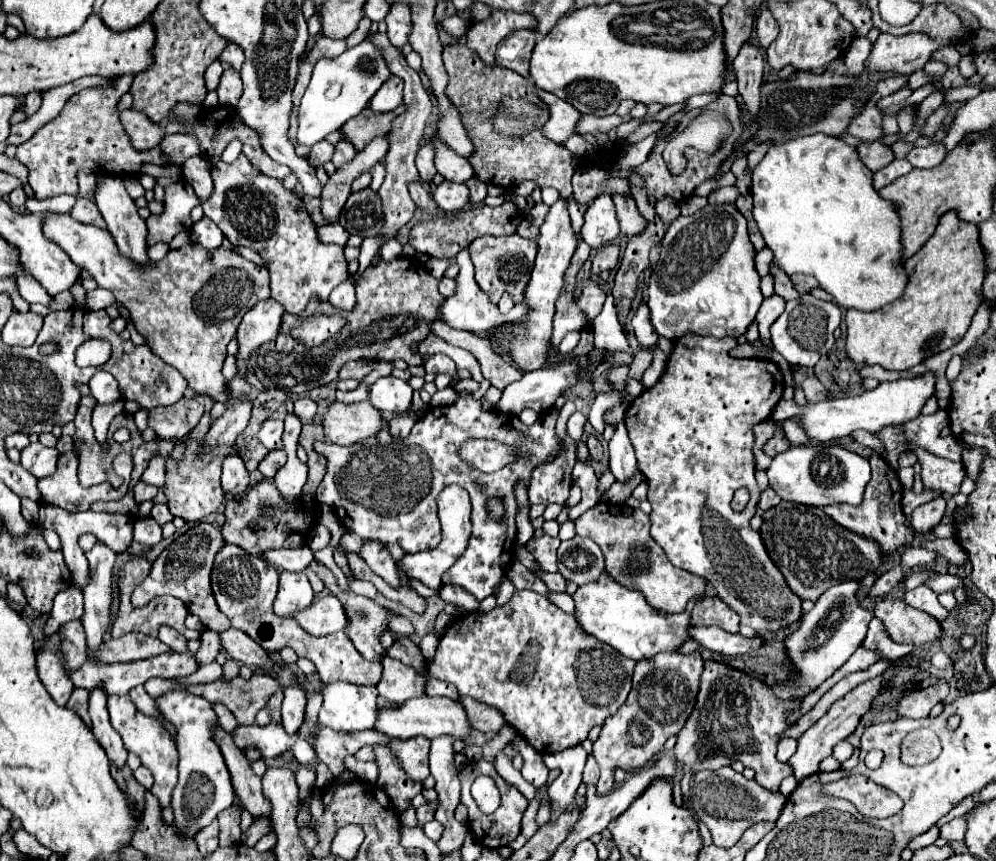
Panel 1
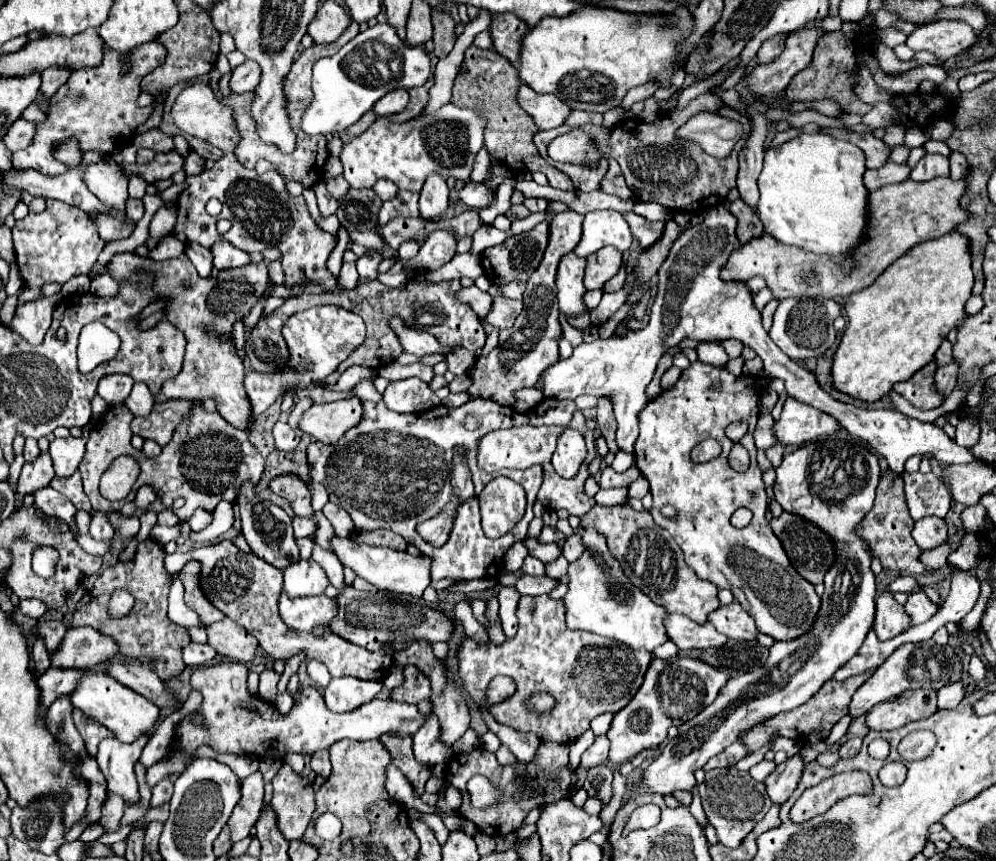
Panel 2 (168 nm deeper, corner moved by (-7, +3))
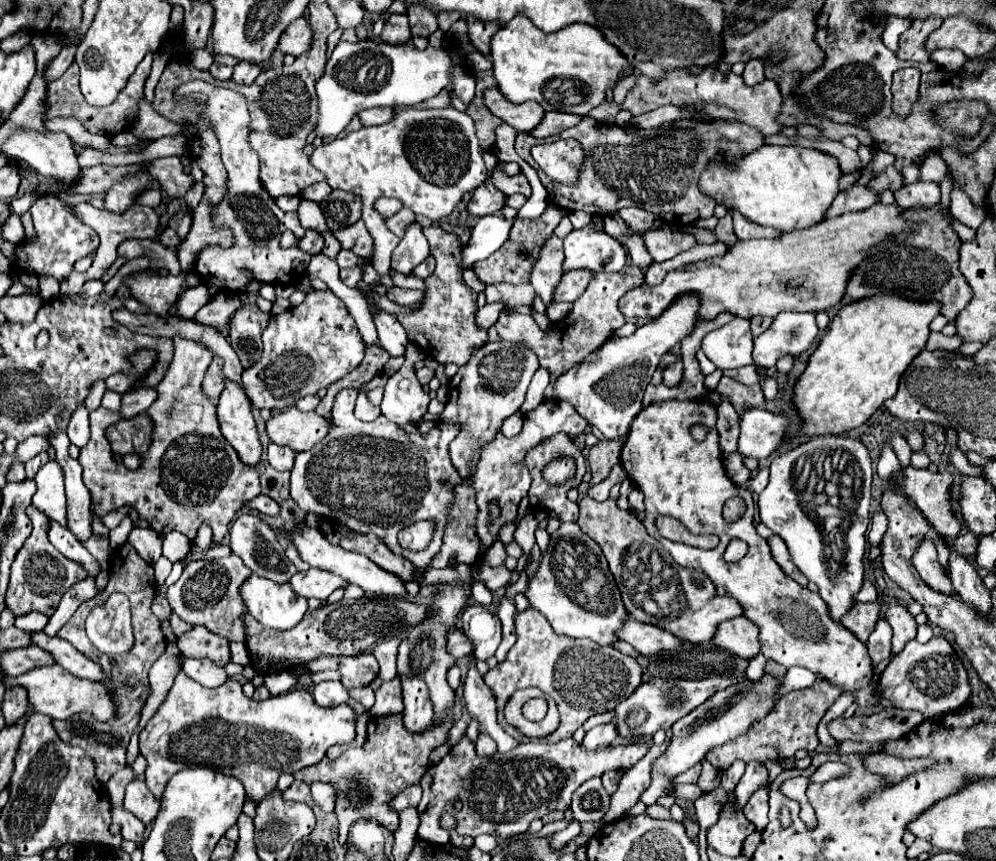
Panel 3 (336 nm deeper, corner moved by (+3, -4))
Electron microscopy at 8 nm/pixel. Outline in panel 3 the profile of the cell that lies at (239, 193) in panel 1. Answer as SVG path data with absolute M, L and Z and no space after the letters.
M191 80L181 84L175 90L177 98L189 96L189 94L207 94L207 104L205 112L201 114L203 120L211 124L211 128L217 134L217 140L221 144L221 160L227 168L227 190L225 196L219 204L211 208L213 224L221 228L229 228L233 232L233 246L223 248L223 246L207 246L197 254L197 264L195 270L205 278L207 284L215 284L221 290L227 292L239 292L241 290L241 268L249 268L257 280L265 280L269 284L293 284L301 280L307 272L311 254L299 250L299 248L289 248L283 250L279 246L279 238L285 230L293 230L297 236L303 236L305 230L299 222L297 212L283 212L277 204L275 198L269 196L269 192L263 188L259 180L259 160L257 154L249 148L247 144L247 134L249 134L249 112L247 112L247 102L239 92L213 86L201 80Z

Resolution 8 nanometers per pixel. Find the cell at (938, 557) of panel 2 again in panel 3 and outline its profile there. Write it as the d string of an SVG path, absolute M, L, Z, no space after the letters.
M963 532L957 536L957 540L953 542L953 550L959 554L959 556L969 556L973 552L977 552L977 540L971 532Z

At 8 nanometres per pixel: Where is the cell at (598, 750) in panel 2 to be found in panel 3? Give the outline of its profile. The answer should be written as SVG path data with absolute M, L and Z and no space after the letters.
M609 722L609 724L603 724L603 726L595 726L593 730L589 730L583 738L583 746L591 752L597 752L597 750L603 750L603 748L609 748L617 738L617 732L615 732L615 722Z

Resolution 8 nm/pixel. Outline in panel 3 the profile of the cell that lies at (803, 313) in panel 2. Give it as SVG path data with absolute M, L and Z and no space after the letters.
M781 312L763 334L753 338L753 360L755 364L773 368L779 358L805 352L815 342L817 334L819 328L813 312Z

